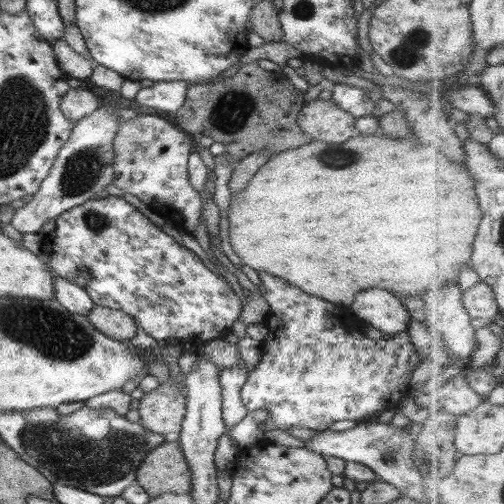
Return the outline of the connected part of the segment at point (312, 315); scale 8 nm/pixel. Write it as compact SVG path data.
M257 272L257 274L260 280L258 290L265 302L267 302L269 309L269 312L265 317L265 325L268 331L267 336L260 341L260 360L248 375L243 386L241 386L240 400L243 406L245 406L247 412L251 414L252 411L265 409L271 415L271 418L269 418L267 422L261 423L258 426L262 431L284 429L295 426L297 426L297 428L309 428L309 430L326 431L334 422L343 420L359 422L363 417L371 415L381 409L387 410L396 408L398 402L406 395L419 388L423 380L426 378L427 375L424 361L415 350L415 347L411 344L409 333L407 333L407 331L394 334L387 340L382 338L376 340L369 339L359 331L357 332L356 329L351 330L351 328L347 326L347 324L353 324L353 316L343 318L343 316L341 316L341 310L339 310L335 304L327 302L327 300L321 300L321 298L315 298L315 296L309 296L309 294L305 294L303 290L297 290L295 286L277 280L275 276L269 276L269 274L263 274L263 272Z

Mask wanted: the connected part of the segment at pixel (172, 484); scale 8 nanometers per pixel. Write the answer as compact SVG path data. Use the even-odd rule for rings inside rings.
M170 438L151 450L135 472L137 484L149 498L155 498L157 494L190 492L192 482L189 468L175 439Z

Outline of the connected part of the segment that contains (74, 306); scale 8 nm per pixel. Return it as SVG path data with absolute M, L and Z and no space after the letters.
M51 274L51 289L53 289L53 298L67 312L79 314L79 316L87 316L89 310L93 308L92 300L75 284Z

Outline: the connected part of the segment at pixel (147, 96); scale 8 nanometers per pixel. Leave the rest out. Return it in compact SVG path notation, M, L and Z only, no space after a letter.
M187 80L171 82L154 82L152 86L140 88L134 100L139 106L147 106L161 112L176 112L185 100Z

